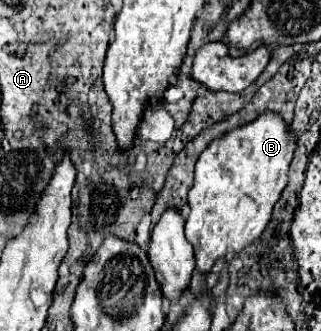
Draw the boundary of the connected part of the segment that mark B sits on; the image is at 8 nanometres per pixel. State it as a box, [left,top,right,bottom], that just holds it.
[185,112,293,274]

